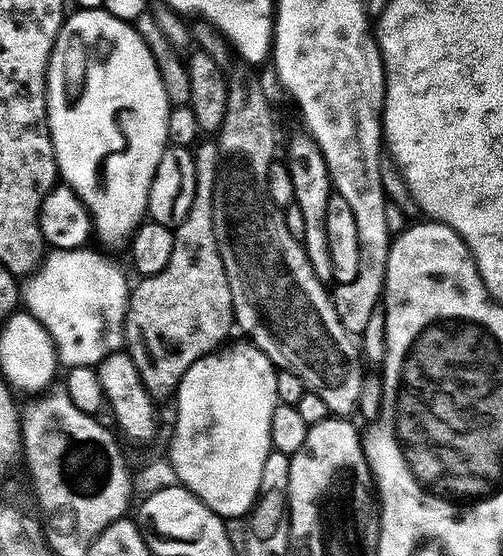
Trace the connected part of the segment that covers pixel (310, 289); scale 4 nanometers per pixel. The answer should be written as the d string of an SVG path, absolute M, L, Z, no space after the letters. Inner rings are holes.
M248 72L231 73L228 76L228 101L226 102L226 118L224 125L220 127L218 136L218 147L220 149L220 163L222 165L218 173L218 196L224 199L224 208L222 204L222 216L228 219L228 229L223 229L222 239L220 240L220 257L224 263L226 270L226 282L230 282L230 298L232 299L232 315L238 328L245 332L247 339L256 347L262 349L270 358L270 362L275 364L277 369L290 374L298 374L298 378L302 378L305 389L314 394L318 394L318 398L322 398L322 402L326 402L329 413L336 418L348 418L357 411L360 402L360 391L362 390L362 382L366 375L366 368L360 365L362 363L362 348L359 343L346 330L346 326L342 326L342 322L338 318L338 310L332 304L332 297L329 289L326 287L325 281L322 281L314 274L314 266L310 266L308 255L304 253L303 243L290 230L288 218L285 209L280 209L276 205L276 200L272 197L272 192L268 189L268 175L272 172L272 159L276 156L276 124L272 121L272 108L268 105L268 96L260 89L260 84L256 80L252 80L252 76Z

